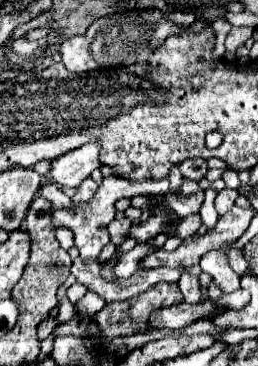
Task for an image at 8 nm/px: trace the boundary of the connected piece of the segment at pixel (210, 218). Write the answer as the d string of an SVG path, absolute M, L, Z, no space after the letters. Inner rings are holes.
M211 188L204 191L204 202L200 208L199 215L202 223L207 227L207 230L214 228L219 219L214 207L216 196L217 192Z

